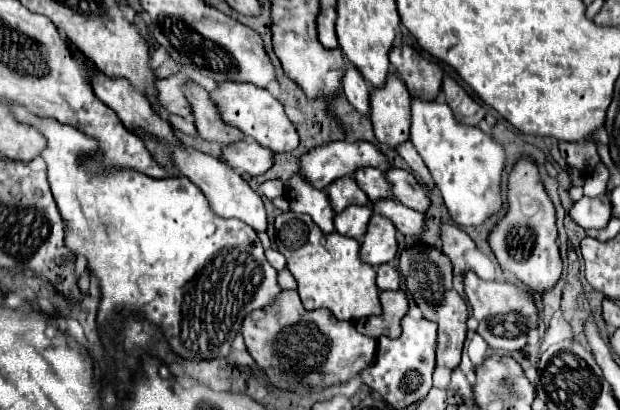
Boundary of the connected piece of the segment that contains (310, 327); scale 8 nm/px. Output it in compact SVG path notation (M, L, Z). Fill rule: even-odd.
M283 290L277 298L277 306L255 310L243 320L243 338L249 354L259 364L259 368L267 374L269 382L279 390L309 394L309 392L323 392L327 386L349 382L351 378L359 376L361 370L373 366L377 340L365 334L359 334L351 322L339 322L327 308L317 308L307 312L301 304L297 290Z

